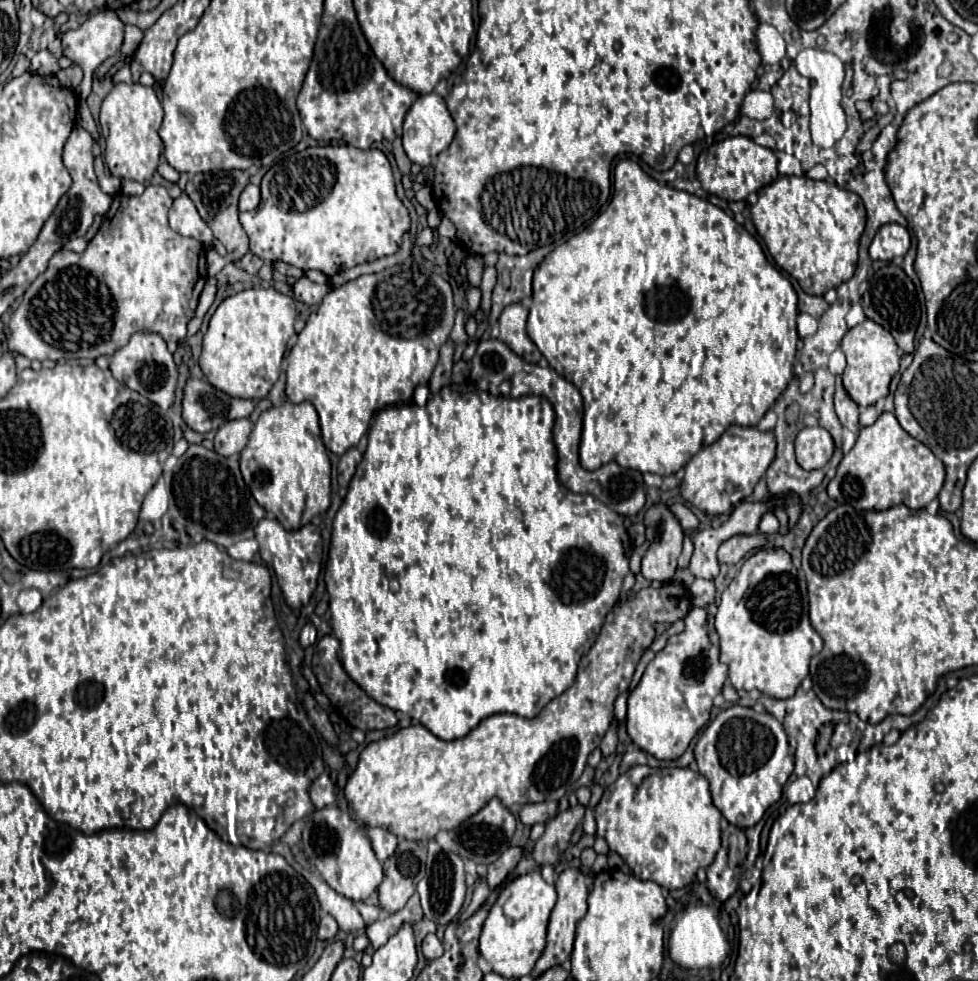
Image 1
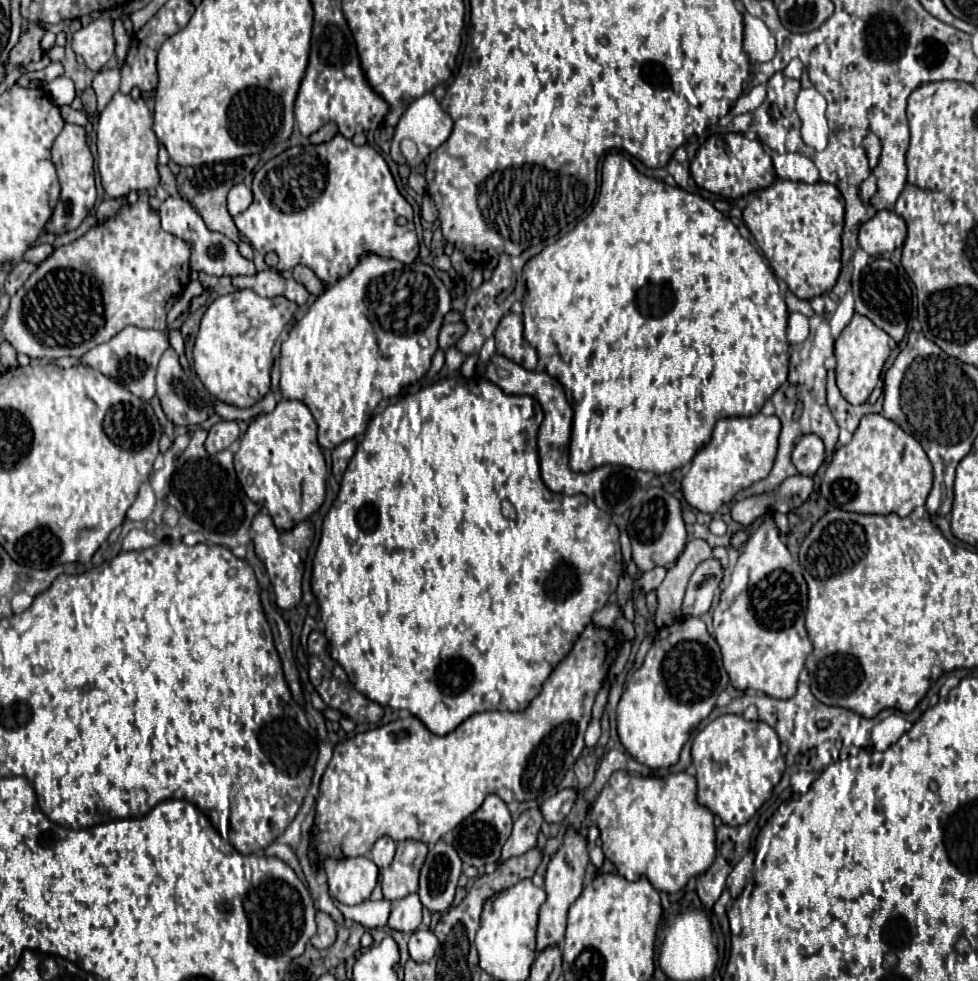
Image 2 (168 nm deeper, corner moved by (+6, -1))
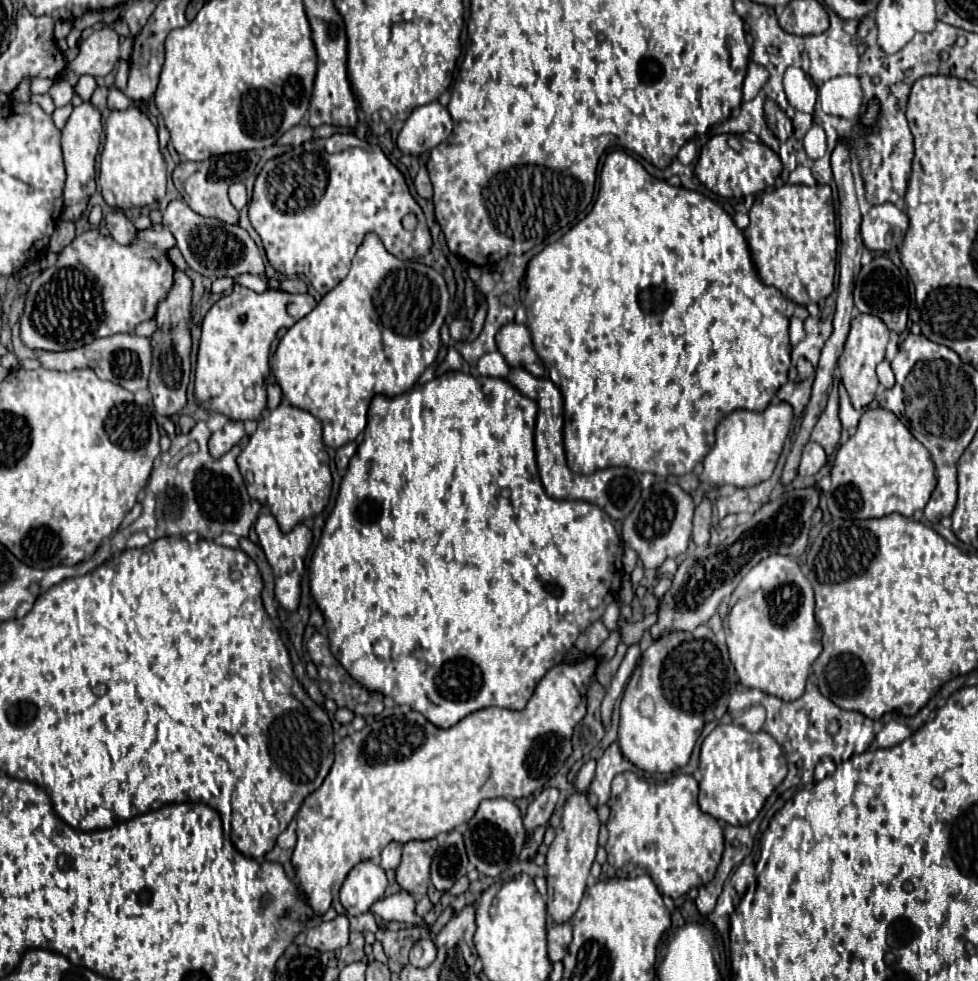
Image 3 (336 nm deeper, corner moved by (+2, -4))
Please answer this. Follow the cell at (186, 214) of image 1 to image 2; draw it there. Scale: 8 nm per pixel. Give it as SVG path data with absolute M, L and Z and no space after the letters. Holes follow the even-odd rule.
M177 196L177 198L167 198L161 208L161 226L165 232L171 232L177 238L183 238L185 242L191 244L191 268L197 272L205 272L205 274L213 274L213 276L253 276L257 274L253 262L245 260L239 252L237 252L237 244L231 242L225 234L219 232L211 232L207 230L203 218L193 210L193 206Z

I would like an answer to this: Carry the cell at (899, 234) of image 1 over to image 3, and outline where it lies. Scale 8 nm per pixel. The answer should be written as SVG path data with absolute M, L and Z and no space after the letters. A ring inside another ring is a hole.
M893 203L875 205L863 215L861 237L871 251L891 251L903 243L909 219Z

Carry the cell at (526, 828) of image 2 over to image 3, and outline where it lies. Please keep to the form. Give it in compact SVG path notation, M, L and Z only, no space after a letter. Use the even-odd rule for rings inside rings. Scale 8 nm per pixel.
M547 787L543 789L527 807L527 815L525 815L525 829L527 833L531 833L535 827L549 823L549 817L555 809L559 801L559 789L555 787Z

